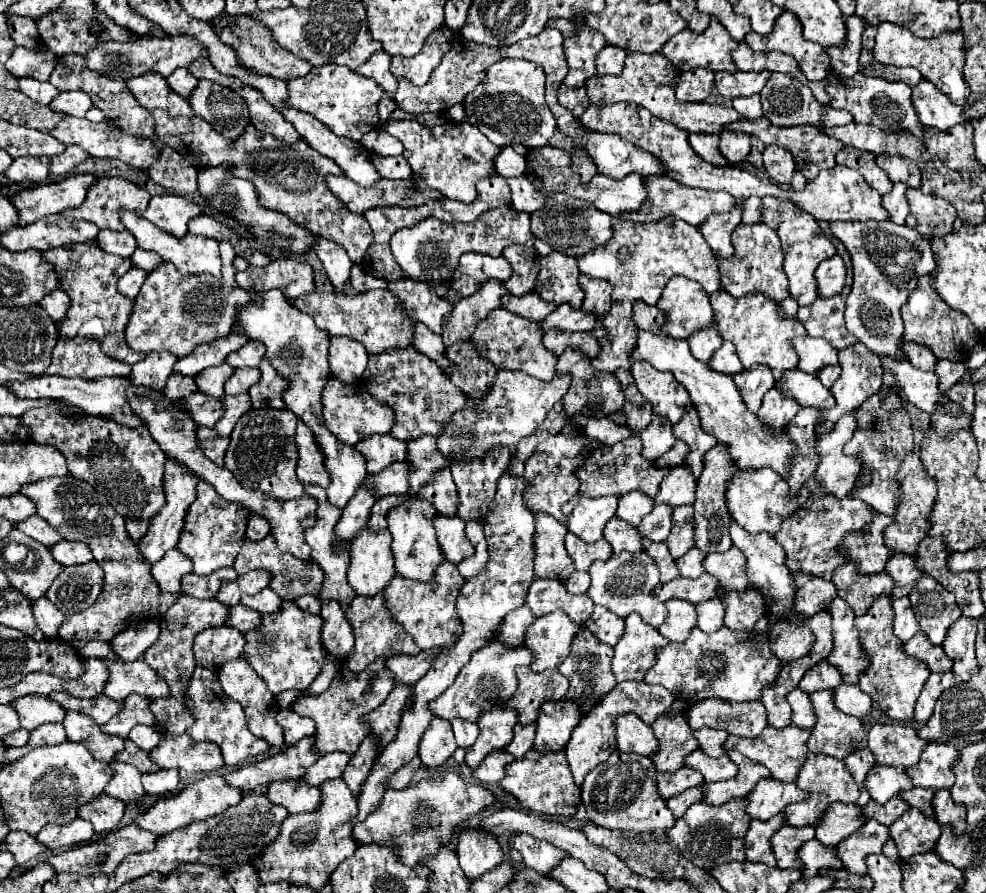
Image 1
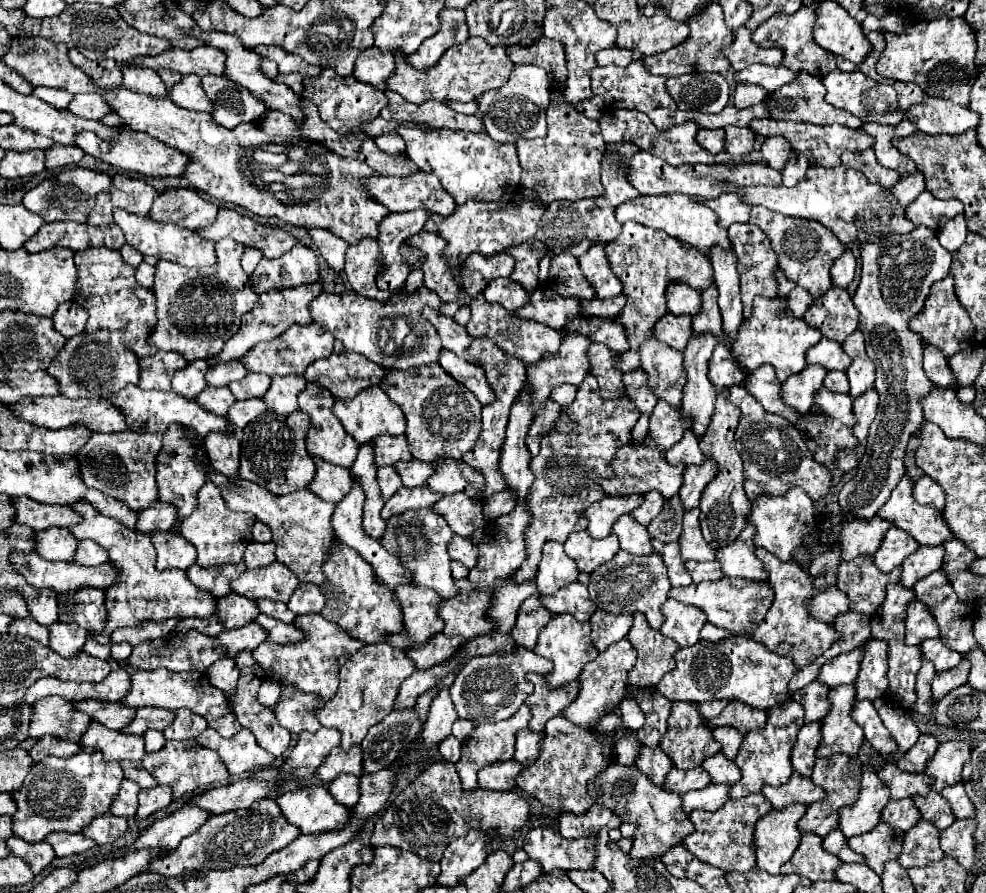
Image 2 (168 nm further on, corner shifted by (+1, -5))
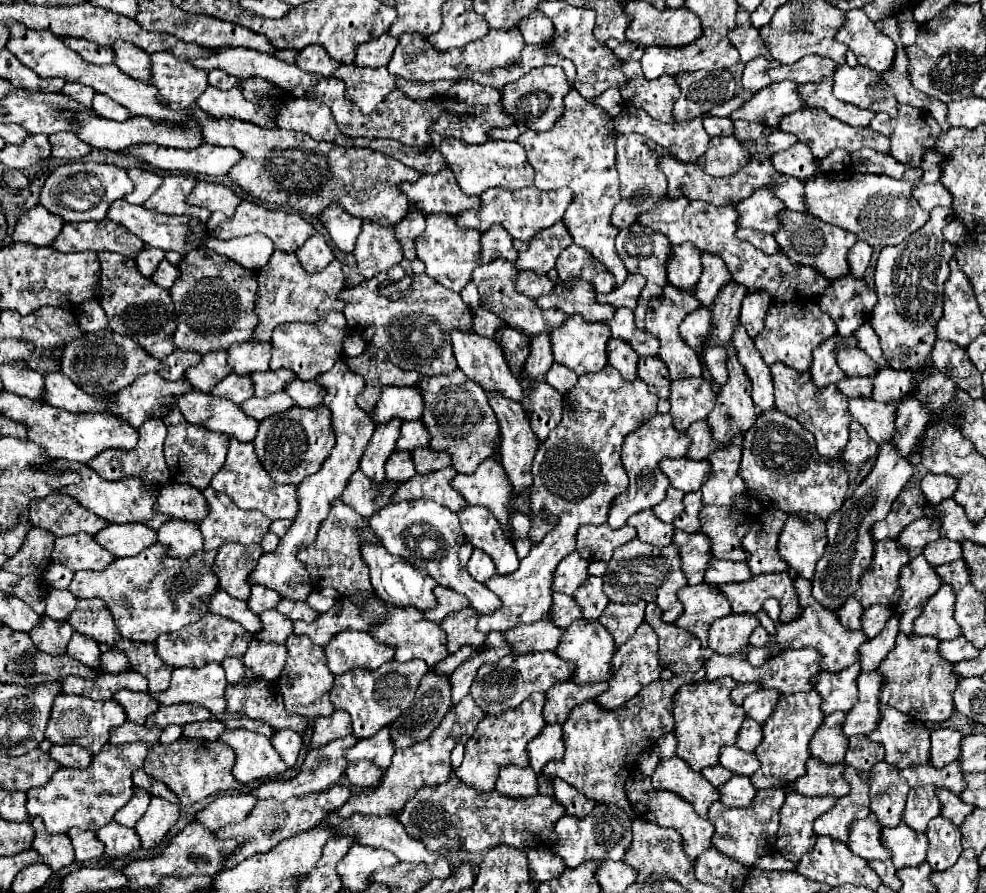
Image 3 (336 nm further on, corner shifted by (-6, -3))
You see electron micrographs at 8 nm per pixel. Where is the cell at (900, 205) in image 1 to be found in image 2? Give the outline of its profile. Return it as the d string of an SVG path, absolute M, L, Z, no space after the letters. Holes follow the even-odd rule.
M920 172L902 176L890 192L892 192L892 196L896 196L896 202L902 208L908 208L908 204L912 204L912 200L924 192L924 176Z

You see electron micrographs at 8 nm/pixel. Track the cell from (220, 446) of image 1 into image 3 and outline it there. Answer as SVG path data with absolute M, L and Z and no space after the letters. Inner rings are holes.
M231 438L229 442L229 452L223 468L213 476L211 488L225 492L227 496L233 498L233 502L243 508L243 510L261 510L267 518L279 520L279 518L289 518L293 520L299 512L299 502L297 502L297 486L289 484L275 484L275 480L267 474L267 470L261 466L255 446L249 442L239 442L237 438Z

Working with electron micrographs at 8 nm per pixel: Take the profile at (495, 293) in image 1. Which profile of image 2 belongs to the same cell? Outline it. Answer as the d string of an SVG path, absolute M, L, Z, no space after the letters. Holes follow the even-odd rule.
M498 278L498 280L492 280L488 288L484 288L484 298L488 302L496 302L504 306L508 312L514 312L516 308L528 302L528 292L510 278Z

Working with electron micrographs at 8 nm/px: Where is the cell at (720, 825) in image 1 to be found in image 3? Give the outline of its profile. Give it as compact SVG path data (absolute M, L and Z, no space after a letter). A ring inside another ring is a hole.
M765 788L759 790L755 802L747 808L729 808L721 802L711 804L709 808L709 822L715 826L713 848L743 862L745 866L753 866L757 858L775 852L777 828L779 828L779 810L783 806L783 790L781 788Z

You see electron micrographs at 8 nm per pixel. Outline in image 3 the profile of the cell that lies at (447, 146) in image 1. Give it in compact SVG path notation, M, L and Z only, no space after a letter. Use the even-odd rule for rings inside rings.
M431 134L433 146L447 158L449 168L453 170L459 186L465 194L483 194L487 188L503 186L507 190L519 190L533 184L535 170L527 162L527 156L523 148L517 142L505 142L505 140L489 140L485 144L465 144L457 138L443 138L439 134Z

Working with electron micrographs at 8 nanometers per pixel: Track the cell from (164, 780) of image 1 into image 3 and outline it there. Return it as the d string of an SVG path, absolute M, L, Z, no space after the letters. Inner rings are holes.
M151 798L151 804L145 816L137 822L135 832L141 838L141 848L151 850L161 844L161 840L169 834L179 818L179 808L163 798Z

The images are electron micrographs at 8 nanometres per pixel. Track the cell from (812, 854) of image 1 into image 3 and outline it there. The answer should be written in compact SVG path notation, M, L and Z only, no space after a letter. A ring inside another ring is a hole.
M869 814L863 820L855 820L849 830L847 846L851 848L853 854L865 860L887 860L891 858L891 850L887 850L879 842L881 830L883 828L879 826L879 820L875 818L875 814Z

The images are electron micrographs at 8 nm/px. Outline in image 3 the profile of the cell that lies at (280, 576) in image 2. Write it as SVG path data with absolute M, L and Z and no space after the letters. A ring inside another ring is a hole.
M339 358L339 362L335 362L335 366L331 370L327 370L327 374L319 374L319 378L315 378L315 380L327 390L323 404L333 414L331 424L333 424L333 430L337 436L337 444L331 450L331 456L323 462L321 470L317 474L307 476L299 484L297 496L299 496L301 510L299 510L297 518L293 520L287 534L281 538L279 546L271 554L263 554L259 558L257 568L251 572L251 578L249 578L251 584L271 586L283 598L291 598L291 600L305 600L313 590L313 582L307 574L303 562L297 558L297 552L311 546L311 542L315 542L315 534L317 534L321 522L327 518L327 514L331 510L331 502L343 494L343 490L347 486L347 478L351 478L351 474L359 468L359 460L363 456L363 450L365 450L365 446L375 430L375 426L371 426L371 420L367 418L367 414L361 408L357 408L357 404L355 404L355 398L363 390L365 382L359 374L349 370L349 366L343 362L343 358Z

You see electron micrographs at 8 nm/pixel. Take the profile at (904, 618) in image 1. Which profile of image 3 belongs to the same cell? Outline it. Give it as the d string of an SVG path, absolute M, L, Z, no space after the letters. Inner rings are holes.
M943 584L939 592L927 602L923 614L915 618L915 634L917 636L935 636L939 640L955 640L963 632L953 618L955 612L955 592L951 586Z

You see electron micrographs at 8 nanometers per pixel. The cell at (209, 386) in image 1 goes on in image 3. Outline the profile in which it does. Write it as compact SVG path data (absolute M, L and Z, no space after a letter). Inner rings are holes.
M241 342L229 350L229 366L235 374L247 376L259 370L267 370L271 360L271 342Z

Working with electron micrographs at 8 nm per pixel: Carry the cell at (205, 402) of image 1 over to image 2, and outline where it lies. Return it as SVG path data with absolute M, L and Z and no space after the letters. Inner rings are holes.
M206 388L200 396L196 396L196 402L212 414L226 416L228 408L236 402L236 398L228 388Z

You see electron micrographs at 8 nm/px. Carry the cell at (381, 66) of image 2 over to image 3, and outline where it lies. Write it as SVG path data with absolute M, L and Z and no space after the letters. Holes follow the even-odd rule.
M383 34L381 38L373 38L371 42L363 42L355 48L355 64L369 66L369 68L387 66L395 46L397 46L397 40L391 34Z

